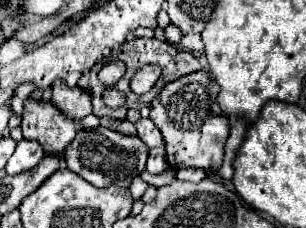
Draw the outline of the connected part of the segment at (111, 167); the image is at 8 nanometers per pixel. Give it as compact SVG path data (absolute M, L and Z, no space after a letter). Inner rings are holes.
M81 128L73 140L73 156L65 156L67 168L97 188L117 184L129 188L131 180L145 170L145 144L137 136L125 136L109 128Z

